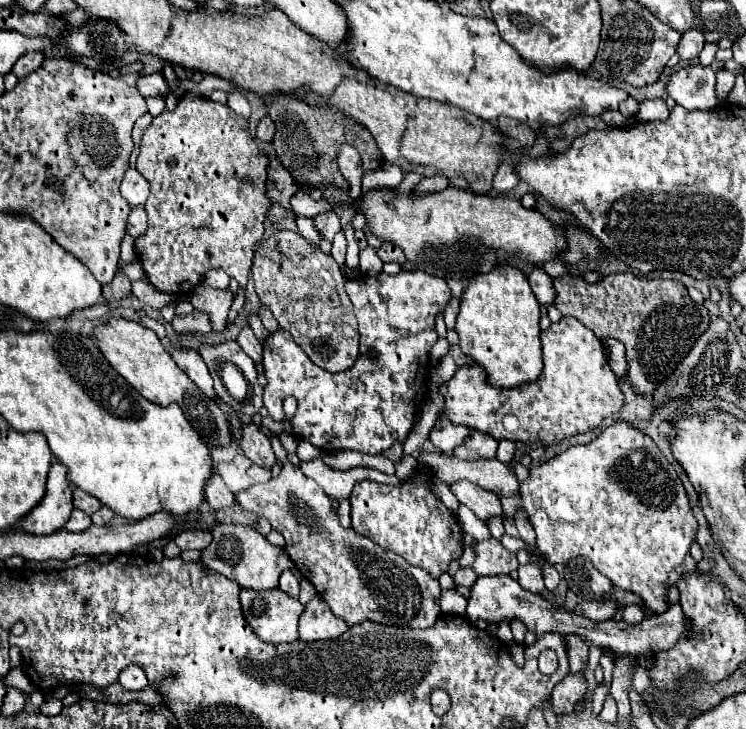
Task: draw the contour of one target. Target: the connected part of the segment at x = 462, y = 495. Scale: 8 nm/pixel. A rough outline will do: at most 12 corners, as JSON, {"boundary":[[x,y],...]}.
{"boundary":[[470,480],[448,488],[480,520],[502,516],[500,500]]}

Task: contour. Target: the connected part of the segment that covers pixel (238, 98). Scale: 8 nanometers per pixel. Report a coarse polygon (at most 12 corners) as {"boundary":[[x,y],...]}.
{"boundary":[[240,90],[228,94],[228,106],[250,118],[250,104]]}

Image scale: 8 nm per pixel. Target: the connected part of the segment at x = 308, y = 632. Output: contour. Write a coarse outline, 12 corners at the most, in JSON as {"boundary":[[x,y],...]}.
{"boundary":[[314,596],[300,616],[300,640],[334,640],[348,624]]}

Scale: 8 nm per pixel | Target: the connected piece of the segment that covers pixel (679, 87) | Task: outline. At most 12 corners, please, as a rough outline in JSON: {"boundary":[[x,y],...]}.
{"boundary":[[700,64],[672,72],[668,94],[686,110],[722,104],[716,74]]}

